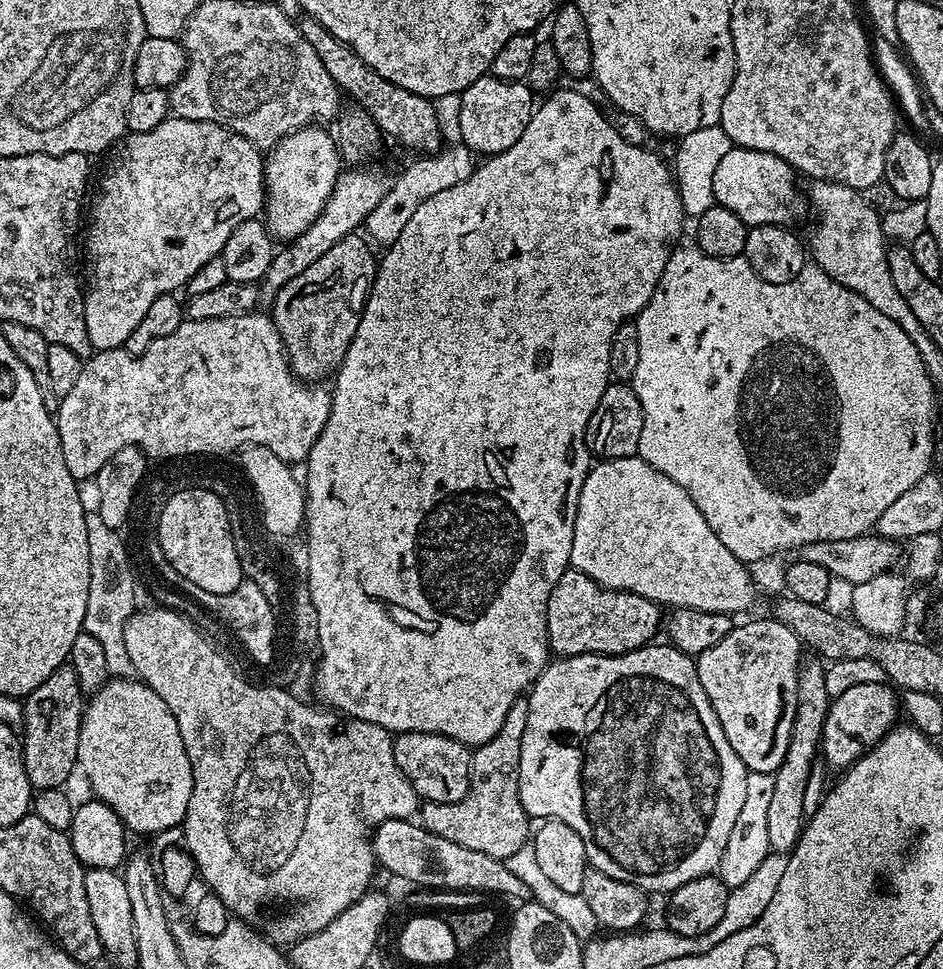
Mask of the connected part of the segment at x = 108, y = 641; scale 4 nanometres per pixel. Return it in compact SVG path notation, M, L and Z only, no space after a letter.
M92 510L86 515L86 543L90 546L90 590L86 594L86 614L84 615L83 631L90 634L90 638L95 638L102 646L102 651L106 654L106 666L109 677L128 678L133 675L130 654L126 651L126 630L124 626L129 616L137 611L136 592L132 587L137 586L138 580L132 577L132 564L128 561L128 548L124 545L121 533L117 529L106 526L102 522L100 513Z

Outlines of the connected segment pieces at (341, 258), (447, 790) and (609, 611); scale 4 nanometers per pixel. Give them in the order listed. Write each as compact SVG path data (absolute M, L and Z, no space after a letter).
M351 234L334 243L318 262L307 267L276 293L271 301L270 315L280 332L284 350L288 353L288 362L292 373L298 380L305 382L324 382L331 377L344 361L346 350L358 330L360 316L364 313L364 304L368 301L368 291L376 279L377 257L372 257L373 245L363 235Z
M401 732L393 739L392 749L394 750L394 762L398 762L398 770L407 778L410 786L414 786L417 797L421 801L430 804L453 804L466 798L472 785L473 749L469 745L433 732Z
M569 570L558 578L554 590L548 599L546 610L546 630L548 631L548 647L557 657L581 656L594 652L601 656L617 656L623 652L633 652L642 648L653 639L652 636L662 628L662 608L653 600L642 598L633 592L619 592L613 588L604 588L594 582L586 574Z

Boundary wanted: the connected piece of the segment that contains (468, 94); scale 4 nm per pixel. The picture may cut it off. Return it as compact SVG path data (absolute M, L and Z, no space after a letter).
M485 74L482 78L478 78L478 82L474 82L462 93L459 93L460 109L456 112L456 124L460 127L459 139L465 148L472 149L473 153L479 154L481 157L497 156L502 150L510 150L510 146L514 146L514 142L518 142L518 138L522 138L522 130L526 130L526 126L530 122L534 111L534 93L527 84L518 80L503 80L491 74Z

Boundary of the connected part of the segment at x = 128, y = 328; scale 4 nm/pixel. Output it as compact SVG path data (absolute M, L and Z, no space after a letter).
M172 116L171 118L164 120L159 126L154 126L154 130L146 130L145 132L128 132L115 145L114 151L111 153L112 161L108 164L108 169L104 172L104 177L100 180L100 193L96 196L96 201L92 204L92 221L87 221L86 224L86 236L88 232L88 248L86 244L86 264L92 267L92 281L87 281L86 291L84 294L84 313L86 314L86 334L90 334L90 342L93 349L98 352L105 352L111 348L124 348L127 345L130 334L134 331L134 326L138 326L138 322L142 322L142 318L146 314L146 310L150 310L150 306L154 303L154 298L162 298L162 294L167 292L176 294L181 291L187 285L190 278L194 278L194 274L198 274L198 270L202 270L202 266L206 266L206 262L217 259L220 252L226 246L226 238L230 238L230 234L234 230L234 226L238 226L242 222L247 220L255 220L264 212L264 162L265 157L262 155L261 149L255 148L246 138L242 138L238 134L234 134L228 128L223 128L220 124L214 122L202 122L201 120L187 120L181 116Z

